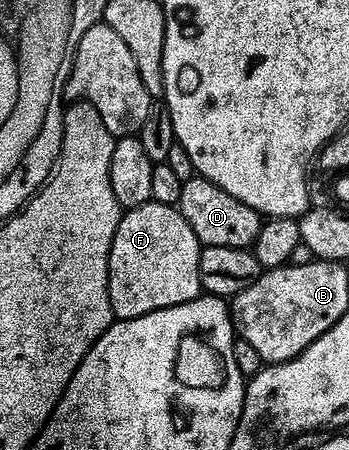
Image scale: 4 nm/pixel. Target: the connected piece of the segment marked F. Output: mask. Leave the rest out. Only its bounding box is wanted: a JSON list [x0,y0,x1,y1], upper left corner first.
[108,199,202,318]

